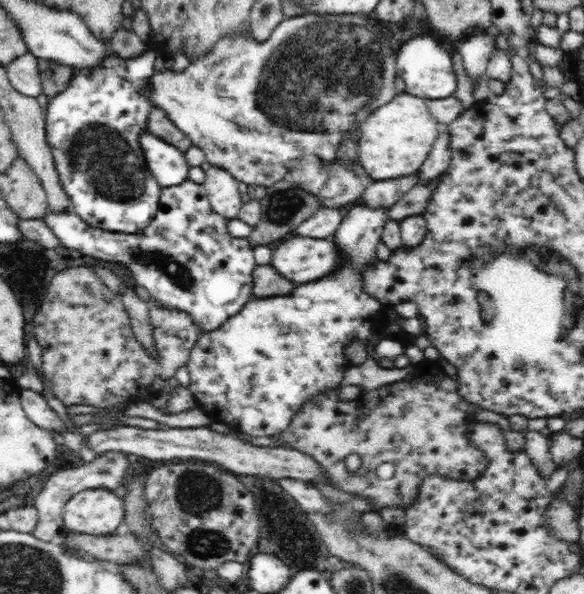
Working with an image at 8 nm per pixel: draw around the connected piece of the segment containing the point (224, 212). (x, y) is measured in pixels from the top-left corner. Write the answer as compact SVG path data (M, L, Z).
M211 166L205 174L206 179L202 185L207 191L211 208L225 218L237 219L243 202L236 178L218 166Z

